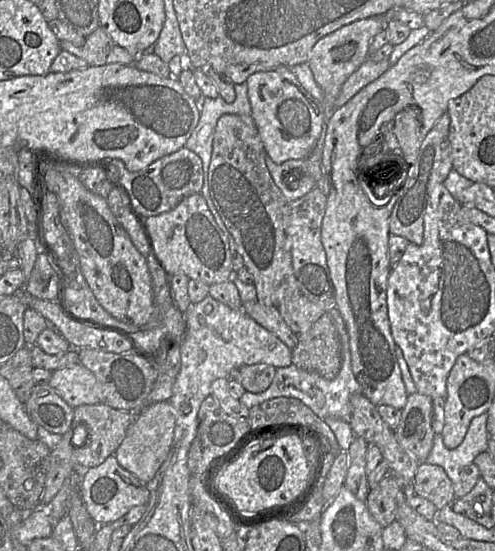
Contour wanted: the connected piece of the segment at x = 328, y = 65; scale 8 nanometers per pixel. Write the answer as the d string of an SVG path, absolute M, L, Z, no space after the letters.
M373 16L357 20L325 35L313 46L306 64L322 90L323 108L327 113L327 120L336 109L335 100L339 95L342 84L370 56L370 41L377 33L385 29L387 22L386 16Z

